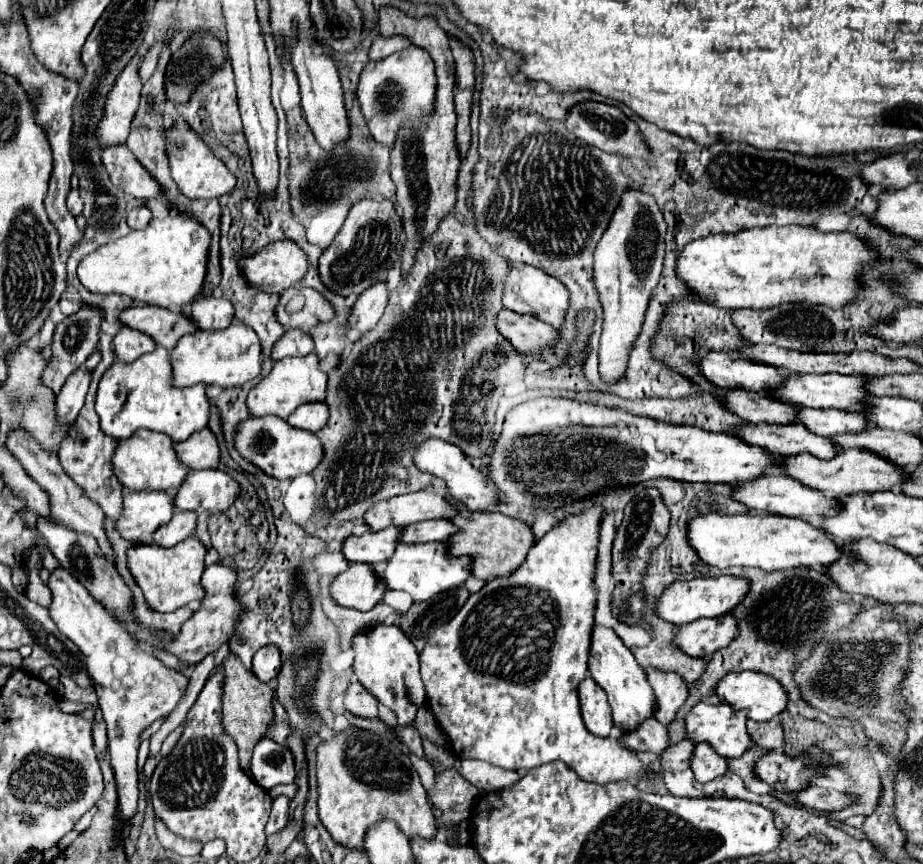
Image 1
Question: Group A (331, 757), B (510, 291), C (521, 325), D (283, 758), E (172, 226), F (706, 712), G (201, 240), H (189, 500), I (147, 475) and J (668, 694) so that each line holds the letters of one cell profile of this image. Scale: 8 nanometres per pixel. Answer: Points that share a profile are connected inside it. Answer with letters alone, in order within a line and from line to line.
A
B
C
D
E G
F
H
I
J

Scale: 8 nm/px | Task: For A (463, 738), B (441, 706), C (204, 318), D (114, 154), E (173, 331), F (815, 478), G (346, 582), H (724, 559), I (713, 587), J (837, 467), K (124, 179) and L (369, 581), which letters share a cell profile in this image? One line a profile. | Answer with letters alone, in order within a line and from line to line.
A B
C
D K
E
F J
G L
H
I

